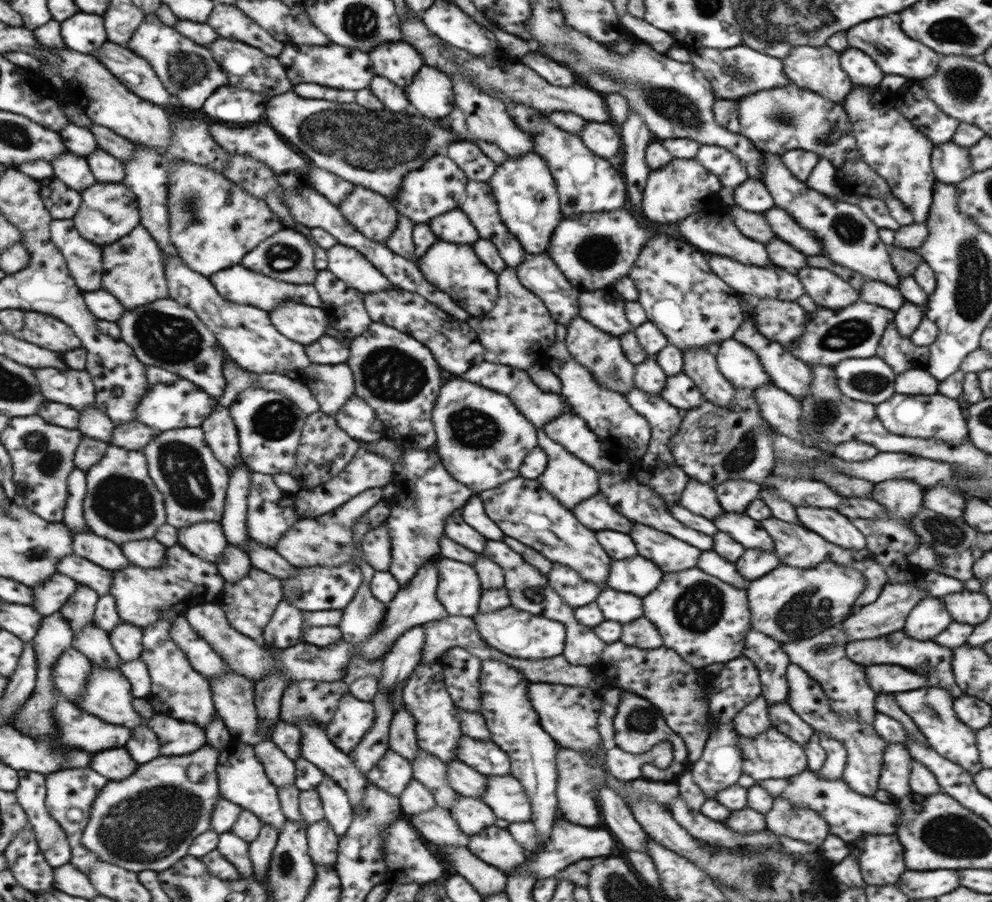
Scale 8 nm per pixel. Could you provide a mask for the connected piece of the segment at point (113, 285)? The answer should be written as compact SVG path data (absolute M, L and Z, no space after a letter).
M142 224L130 234L108 246L101 246L104 256L102 286L128 310L145 307L146 304L169 298L169 283L166 277L165 254L153 234Z

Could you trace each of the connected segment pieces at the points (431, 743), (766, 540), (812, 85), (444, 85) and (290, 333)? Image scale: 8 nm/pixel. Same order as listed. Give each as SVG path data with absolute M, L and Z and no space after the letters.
M435 660L432 664L422 664L413 671L404 692L402 692L404 708L414 718L417 745L427 753L437 756L444 764L457 759L457 742L462 736L461 714L456 712L450 694L444 685L442 667L440 661Z
M723 511L723 514L713 521L719 531L729 534L746 549L757 548L775 552L774 541L762 528L760 521L750 518L745 513Z
M828 45L824 46L795 46L791 53L783 59L783 69L789 80L800 88L810 89L832 102L843 104L846 96L852 90L852 81L842 70L840 53Z
M423 65L404 90L410 104L428 118L445 117L455 107L453 81L438 68Z
M286 299L269 313L274 328L286 338L307 345L324 335L328 326L326 314L320 307L310 307Z

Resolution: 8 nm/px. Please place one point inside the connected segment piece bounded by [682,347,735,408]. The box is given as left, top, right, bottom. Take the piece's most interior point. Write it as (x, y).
(700, 364)

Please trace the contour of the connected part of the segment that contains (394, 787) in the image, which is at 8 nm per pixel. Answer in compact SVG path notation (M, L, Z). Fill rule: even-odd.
M388 751L372 770L366 774L366 780L388 794L400 798L413 777L411 762L401 754Z

